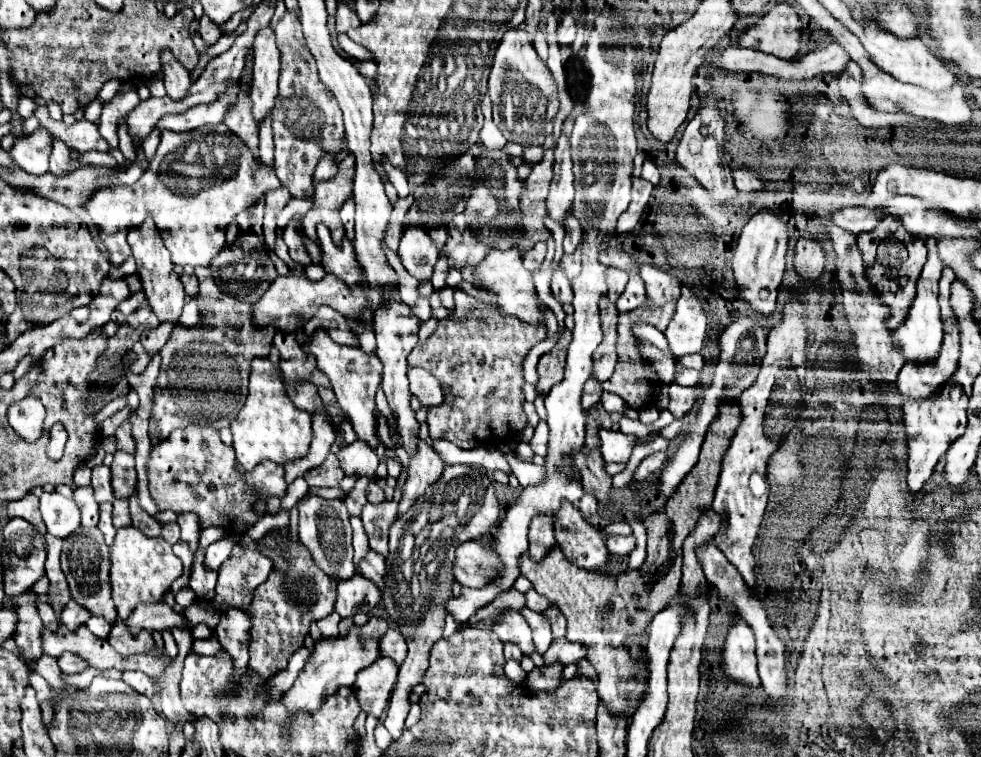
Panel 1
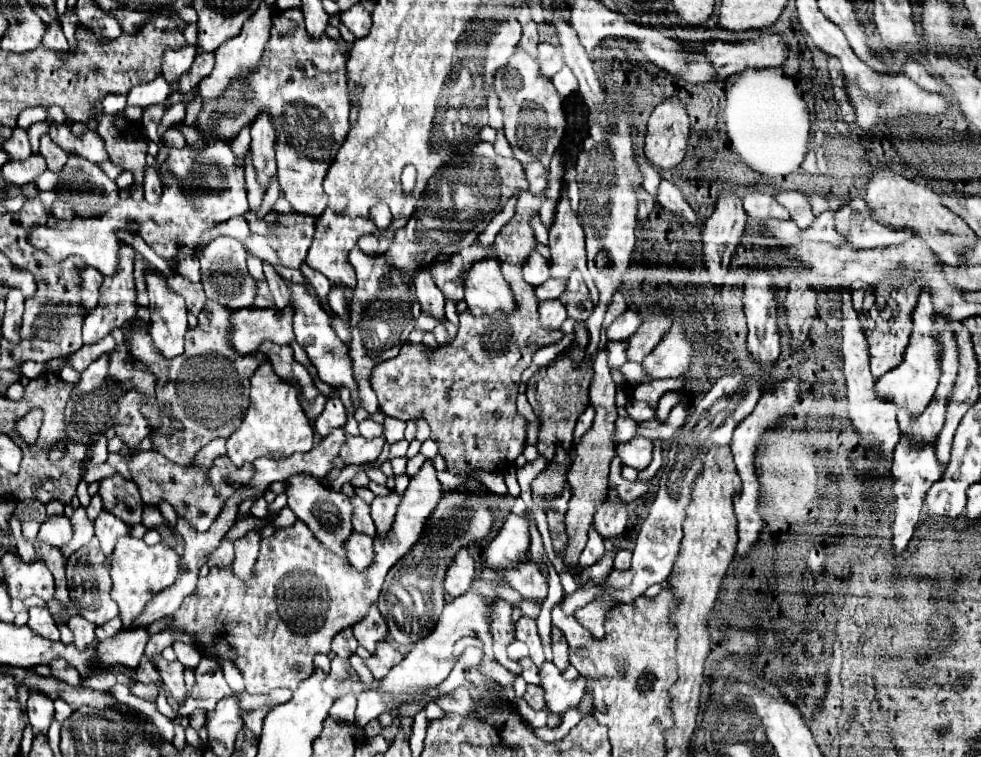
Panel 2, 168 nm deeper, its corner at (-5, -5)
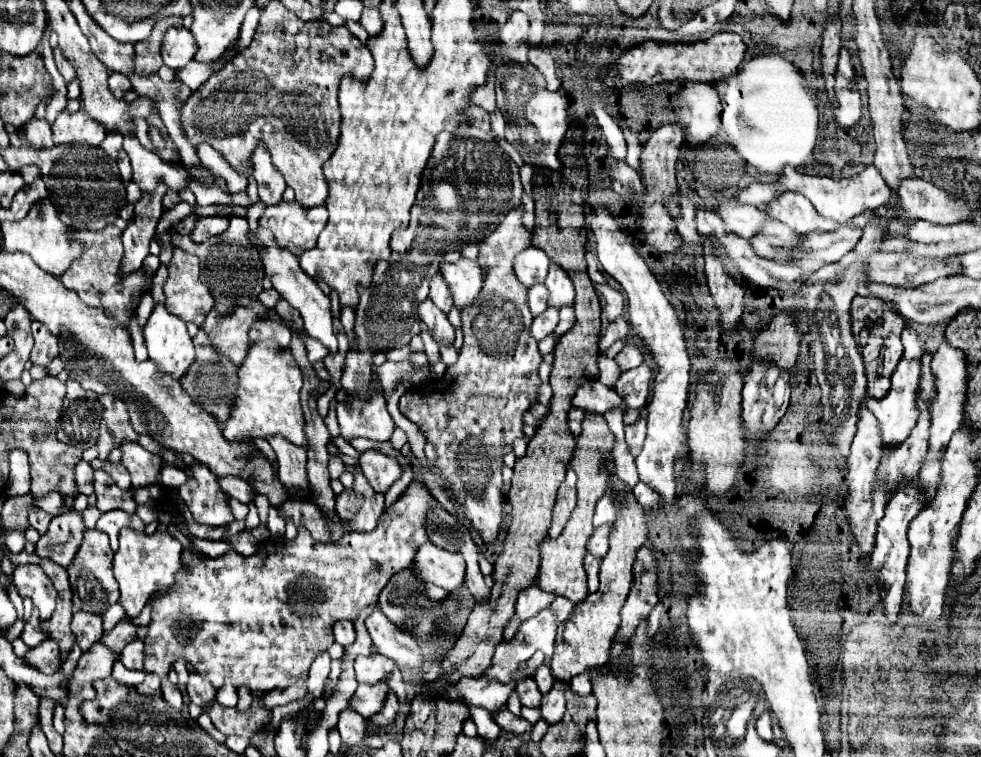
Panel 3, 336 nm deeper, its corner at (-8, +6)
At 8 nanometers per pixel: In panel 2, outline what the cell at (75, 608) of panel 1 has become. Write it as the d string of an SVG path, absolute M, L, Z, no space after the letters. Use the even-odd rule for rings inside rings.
M73 615L73 617L69 619L67 627L69 627L69 629L73 631L73 635L75 635L73 643L75 643L77 649L85 649L87 645L91 645L91 643L95 641L95 625L93 625L91 621L83 619L81 615Z

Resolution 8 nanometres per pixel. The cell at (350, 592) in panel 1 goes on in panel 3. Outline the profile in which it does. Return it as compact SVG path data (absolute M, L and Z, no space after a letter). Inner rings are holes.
M378 606L366 618L366 628L368 628L368 634L370 634L376 650L380 654L396 660L396 666L400 670L404 670L404 668L420 670L422 668L422 652L420 652L416 640L408 632L396 628L396 624L392 624L384 616L384 612L380 612Z

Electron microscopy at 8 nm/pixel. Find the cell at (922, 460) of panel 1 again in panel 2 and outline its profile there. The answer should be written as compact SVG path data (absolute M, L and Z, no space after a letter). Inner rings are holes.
M901 437L897 449L895 449L895 459L893 459L893 469L891 469L891 477L893 477L893 499L895 499L895 515L893 515L893 521L891 521L891 531L893 531L893 539L891 539L891 545L893 545L893 555L901 555L911 537L913 537L913 531L915 531L915 523L919 519L919 513L921 513L921 507L923 507L923 497L925 493L929 491L929 487L941 479L943 471L935 459L935 451L933 451L933 445L925 445L925 447L917 447L917 445L911 445L905 437Z

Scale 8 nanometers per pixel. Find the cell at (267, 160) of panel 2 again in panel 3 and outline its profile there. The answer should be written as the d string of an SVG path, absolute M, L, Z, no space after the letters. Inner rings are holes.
M262 142L252 154L252 176L258 182L258 196L264 204L276 204L276 200L282 200L286 182L282 174L274 168L272 158Z

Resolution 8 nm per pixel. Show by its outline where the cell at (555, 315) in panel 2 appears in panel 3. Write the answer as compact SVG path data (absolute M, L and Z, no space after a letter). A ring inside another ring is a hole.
M546 308L540 316L534 318L534 322L530 326L530 334L536 340L542 340L544 336L548 336L556 328L556 324L558 324L558 312L560 310L556 310L556 308Z

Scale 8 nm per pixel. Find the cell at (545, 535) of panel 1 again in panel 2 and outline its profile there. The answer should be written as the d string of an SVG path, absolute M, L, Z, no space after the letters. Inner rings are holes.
M533 561L505 571L505 581L527 601L535 601L541 605L547 599L547 581Z

